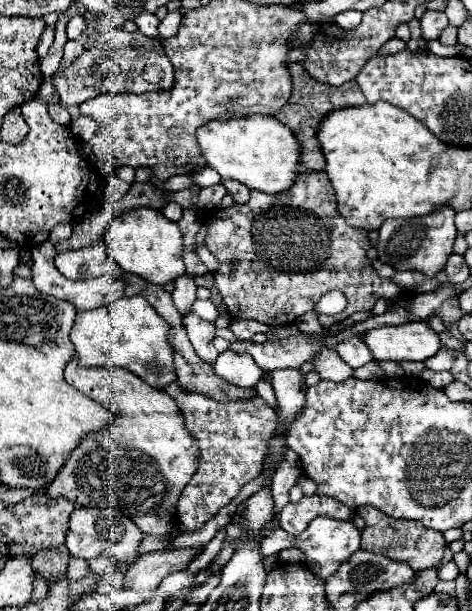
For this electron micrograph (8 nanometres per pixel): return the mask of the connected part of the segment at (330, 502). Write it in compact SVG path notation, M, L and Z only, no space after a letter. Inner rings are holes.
M320 495L302 497L298 503L288 503L280 511L280 527L290 535L298 535L308 527L308 523L314 517L320 515L334 517L340 521L352 521L354 509L334 501L332 497L320 497Z

